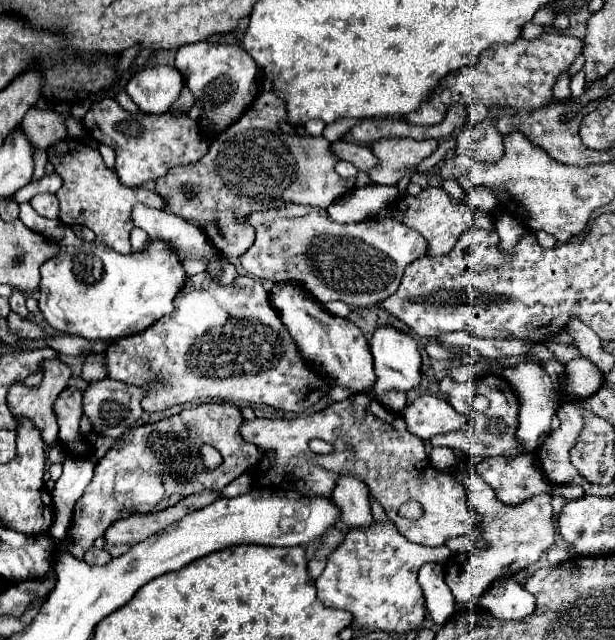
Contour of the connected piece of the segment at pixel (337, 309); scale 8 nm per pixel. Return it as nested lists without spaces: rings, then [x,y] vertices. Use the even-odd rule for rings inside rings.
[[[331,301],[331,303],[325,303],[323,305],[323,309],[325,311],[329,311],[331,315],[337,315],[337,317],[347,317],[353,309],[351,309],[351,305],[347,305],[347,303],[341,303],[341,301]]]

